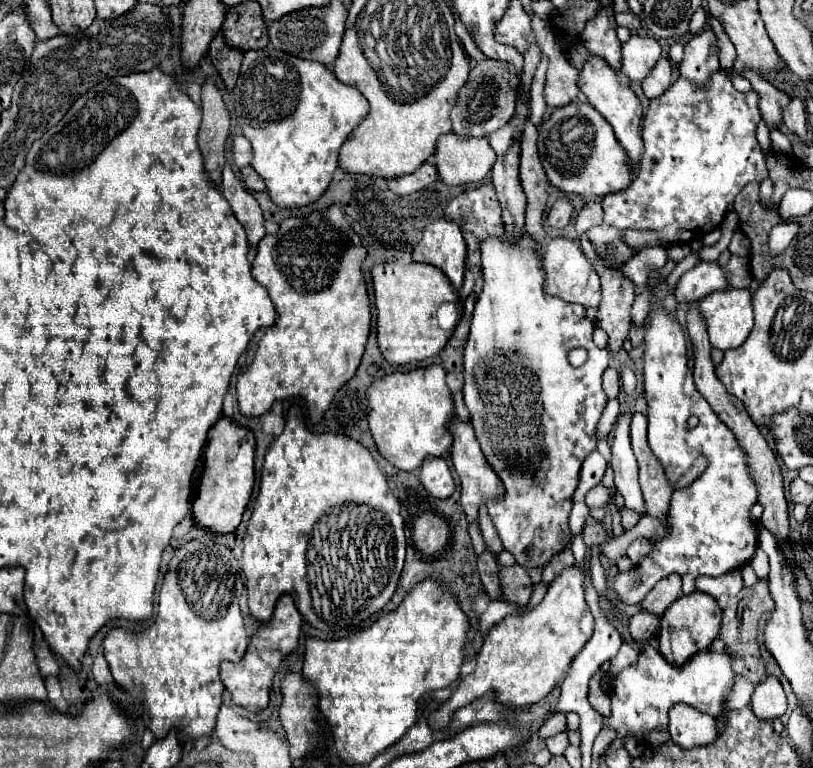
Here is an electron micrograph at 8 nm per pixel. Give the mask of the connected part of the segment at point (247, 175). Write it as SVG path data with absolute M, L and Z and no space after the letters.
M242 167L240 171L242 171L242 179L250 191L264 191L266 189L262 183L262 177L256 171L252 171L252 167Z

